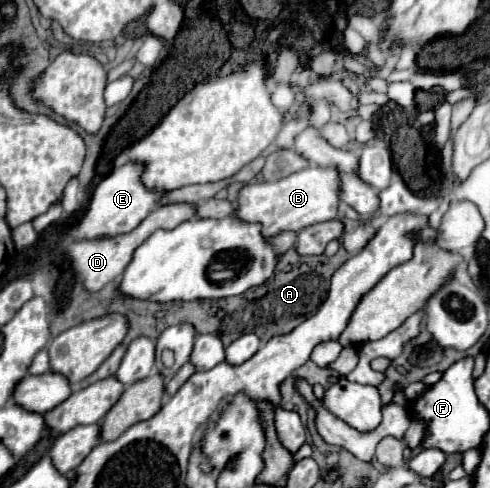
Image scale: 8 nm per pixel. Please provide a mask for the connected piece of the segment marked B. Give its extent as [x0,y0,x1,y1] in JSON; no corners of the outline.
[237,166,341,238]

